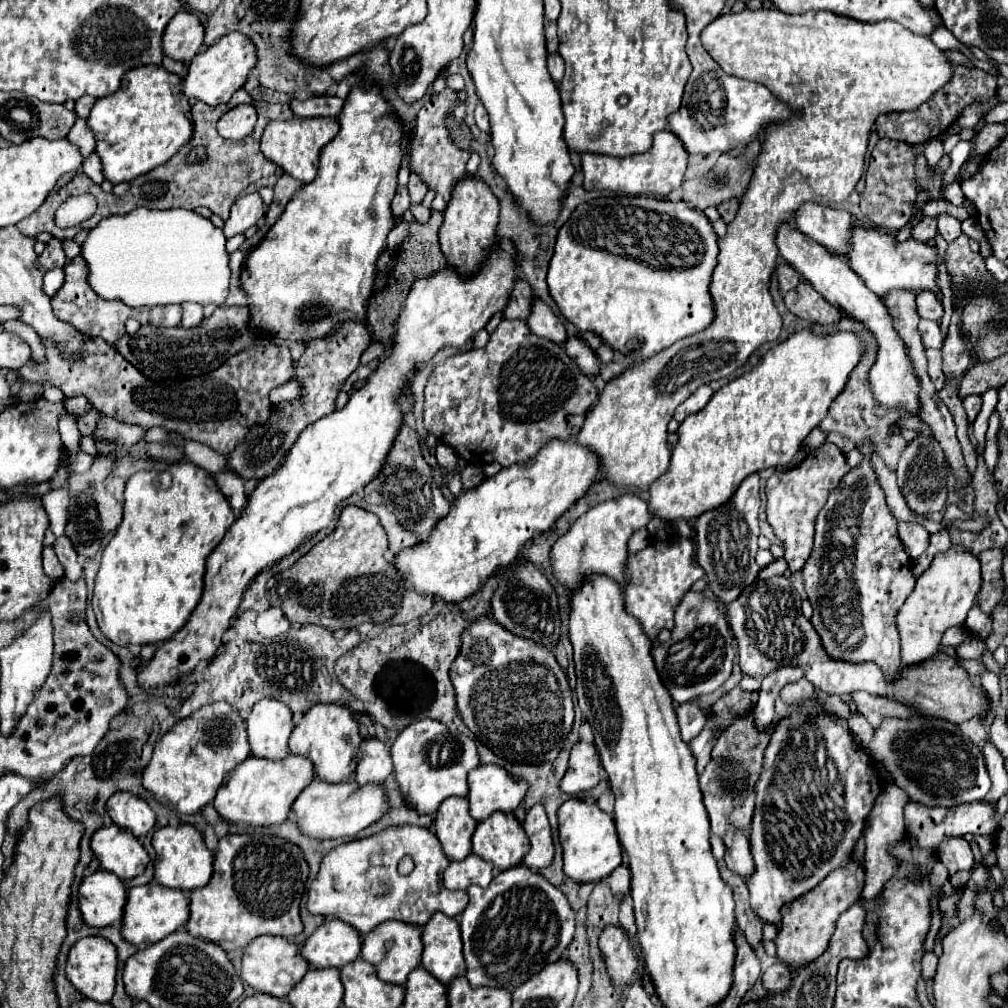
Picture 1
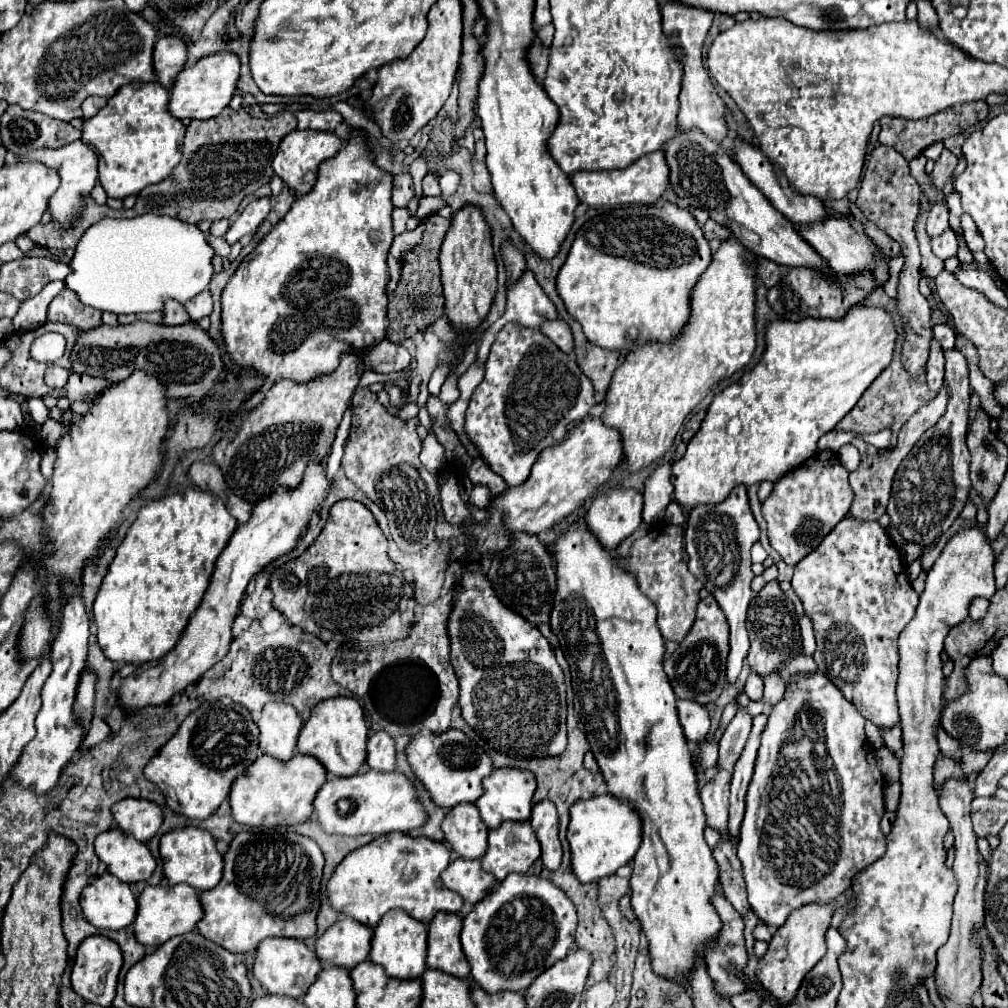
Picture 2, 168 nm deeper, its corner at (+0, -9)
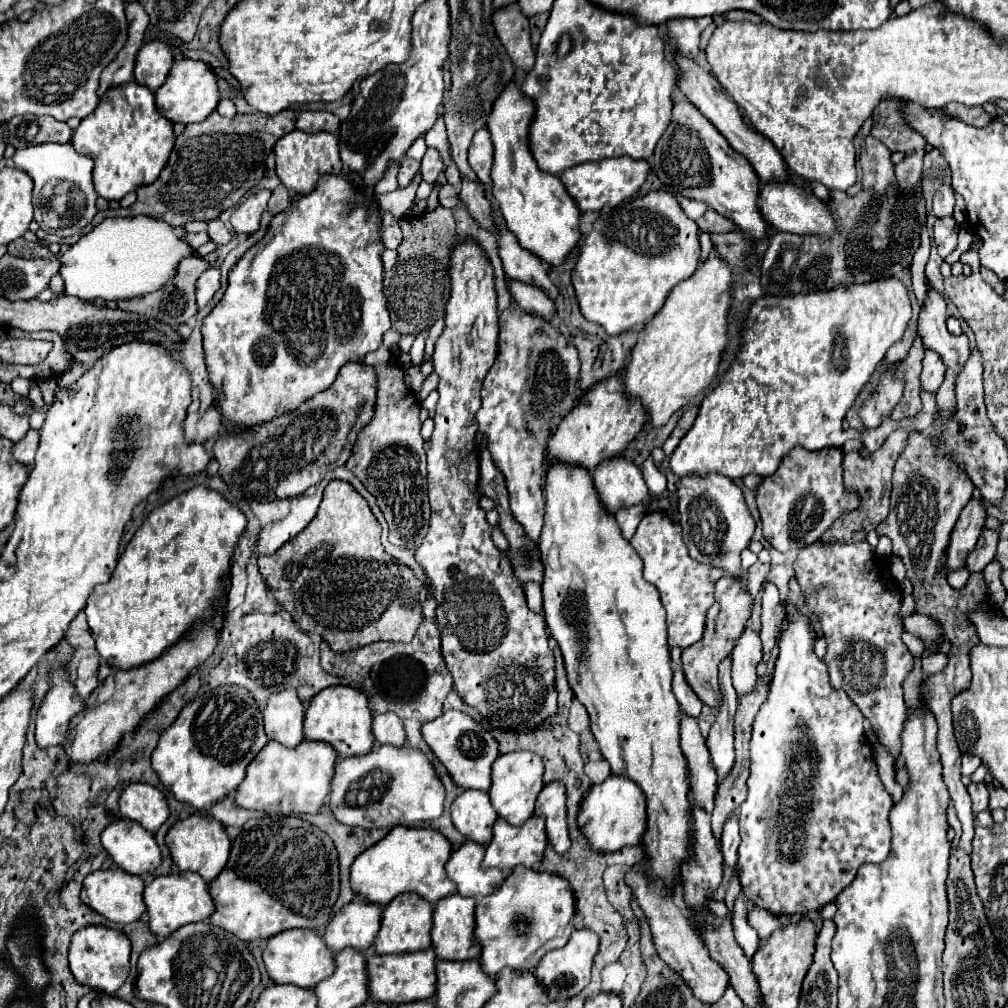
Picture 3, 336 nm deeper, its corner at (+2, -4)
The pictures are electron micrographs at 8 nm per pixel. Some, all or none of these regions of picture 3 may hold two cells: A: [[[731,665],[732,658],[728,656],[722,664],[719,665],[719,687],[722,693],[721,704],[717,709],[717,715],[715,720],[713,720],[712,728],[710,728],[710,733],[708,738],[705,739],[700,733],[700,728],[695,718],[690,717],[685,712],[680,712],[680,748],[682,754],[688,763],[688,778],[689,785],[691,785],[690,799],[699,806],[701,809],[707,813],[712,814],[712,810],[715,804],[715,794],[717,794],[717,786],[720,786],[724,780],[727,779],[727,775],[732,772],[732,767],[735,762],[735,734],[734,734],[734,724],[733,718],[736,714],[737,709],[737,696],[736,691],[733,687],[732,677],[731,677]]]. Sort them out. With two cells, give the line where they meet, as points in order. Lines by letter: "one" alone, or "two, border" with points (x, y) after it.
A: two, border (705, 739), (711, 766), (716, 775), (716, 786)

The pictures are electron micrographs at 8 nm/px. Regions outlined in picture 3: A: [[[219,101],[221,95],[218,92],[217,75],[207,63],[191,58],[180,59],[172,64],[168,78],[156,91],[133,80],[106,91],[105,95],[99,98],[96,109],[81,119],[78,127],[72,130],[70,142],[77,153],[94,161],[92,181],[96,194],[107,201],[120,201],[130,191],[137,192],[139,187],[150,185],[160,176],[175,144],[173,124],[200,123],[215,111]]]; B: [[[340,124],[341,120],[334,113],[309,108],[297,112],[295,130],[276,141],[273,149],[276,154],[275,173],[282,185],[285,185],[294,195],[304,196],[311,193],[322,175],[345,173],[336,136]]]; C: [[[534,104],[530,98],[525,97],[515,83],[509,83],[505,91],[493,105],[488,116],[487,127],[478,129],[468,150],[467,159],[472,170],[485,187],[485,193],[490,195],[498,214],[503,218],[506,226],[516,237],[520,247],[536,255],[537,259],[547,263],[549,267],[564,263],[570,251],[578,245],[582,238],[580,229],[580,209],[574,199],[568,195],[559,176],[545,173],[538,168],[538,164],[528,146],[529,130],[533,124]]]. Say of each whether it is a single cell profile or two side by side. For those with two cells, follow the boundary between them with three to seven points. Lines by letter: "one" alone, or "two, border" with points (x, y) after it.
A: two, border (153, 91), (155, 108), (173, 123)
B: two, border (295, 130), (299, 129), (308, 133), (326, 131), (335, 135)
C: two, border (487, 127), (493, 145), (490, 194)

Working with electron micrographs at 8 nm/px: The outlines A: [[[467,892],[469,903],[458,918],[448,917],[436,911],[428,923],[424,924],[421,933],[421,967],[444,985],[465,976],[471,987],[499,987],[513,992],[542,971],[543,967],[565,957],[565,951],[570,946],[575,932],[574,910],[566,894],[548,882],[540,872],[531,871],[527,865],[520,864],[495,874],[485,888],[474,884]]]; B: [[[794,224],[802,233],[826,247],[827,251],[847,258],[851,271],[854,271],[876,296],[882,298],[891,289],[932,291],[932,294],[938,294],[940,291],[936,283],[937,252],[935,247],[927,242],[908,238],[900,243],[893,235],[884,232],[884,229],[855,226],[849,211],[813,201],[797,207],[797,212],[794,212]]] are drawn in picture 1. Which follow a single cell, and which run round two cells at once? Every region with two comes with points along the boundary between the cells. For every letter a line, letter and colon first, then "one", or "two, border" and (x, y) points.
A: two, border (458, 918), (462, 953), (466, 968), (465, 975)
B: two, border (854, 225), (850, 229), (844, 253), (845, 256)

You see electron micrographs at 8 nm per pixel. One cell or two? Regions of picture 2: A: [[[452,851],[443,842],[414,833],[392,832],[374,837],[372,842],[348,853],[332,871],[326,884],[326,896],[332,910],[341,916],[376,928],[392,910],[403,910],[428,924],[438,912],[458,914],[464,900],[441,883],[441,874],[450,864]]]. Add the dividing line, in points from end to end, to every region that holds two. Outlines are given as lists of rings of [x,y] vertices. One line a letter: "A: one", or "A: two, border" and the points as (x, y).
A: one

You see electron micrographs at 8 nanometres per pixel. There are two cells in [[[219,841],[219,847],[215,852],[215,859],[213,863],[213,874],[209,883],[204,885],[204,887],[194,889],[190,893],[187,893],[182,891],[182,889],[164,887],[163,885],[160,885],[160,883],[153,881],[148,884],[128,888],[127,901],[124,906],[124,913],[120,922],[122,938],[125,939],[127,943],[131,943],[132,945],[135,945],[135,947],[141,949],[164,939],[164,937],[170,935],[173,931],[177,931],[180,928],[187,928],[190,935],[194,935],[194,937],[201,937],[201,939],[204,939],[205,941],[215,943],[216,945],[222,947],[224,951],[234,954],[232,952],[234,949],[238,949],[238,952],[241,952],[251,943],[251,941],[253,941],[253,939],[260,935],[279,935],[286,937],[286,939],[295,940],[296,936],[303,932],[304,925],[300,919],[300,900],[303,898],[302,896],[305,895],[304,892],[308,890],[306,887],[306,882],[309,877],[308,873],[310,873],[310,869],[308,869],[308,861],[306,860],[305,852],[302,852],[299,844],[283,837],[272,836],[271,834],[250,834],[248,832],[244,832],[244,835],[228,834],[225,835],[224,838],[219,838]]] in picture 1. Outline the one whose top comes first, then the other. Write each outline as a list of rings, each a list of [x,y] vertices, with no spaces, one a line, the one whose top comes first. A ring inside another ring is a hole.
[[[248,832],[244,835],[228,834],[219,841],[209,883],[189,893],[190,915],[185,928],[190,935],[215,943],[230,954],[234,954],[234,949],[241,952],[260,935],[279,935],[295,940],[304,929],[300,919],[300,900],[308,890],[306,882],[310,873],[305,852],[299,844],[271,834]]]
[[[155,881],[128,888],[120,922],[122,938],[139,949],[164,939],[173,931],[185,928],[190,915],[189,904],[189,893],[182,889],[164,887]]]

